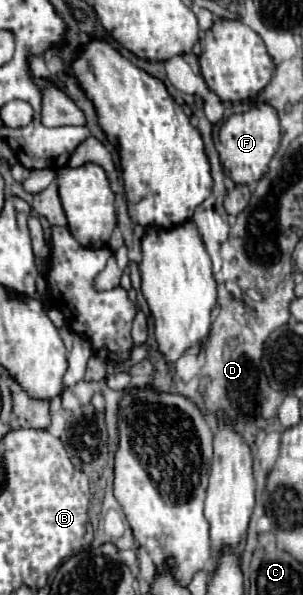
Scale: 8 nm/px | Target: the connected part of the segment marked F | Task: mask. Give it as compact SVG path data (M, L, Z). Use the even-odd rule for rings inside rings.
M267 102L253 104L247 112L241 104L227 104L225 118L219 124L219 156L223 162L225 174L235 184L253 184L257 182L269 166L269 160L279 148L281 140L281 124L277 110Z

